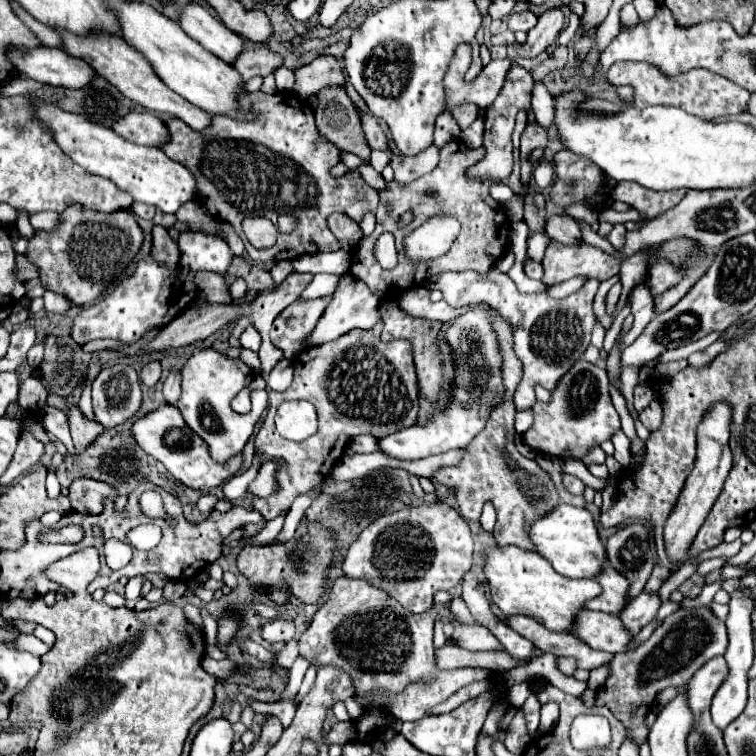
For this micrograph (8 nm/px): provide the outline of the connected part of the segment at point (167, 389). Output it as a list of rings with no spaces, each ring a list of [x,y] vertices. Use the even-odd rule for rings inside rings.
[[[173,369],[167,377],[167,381],[163,383],[163,395],[165,395],[165,401],[175,405],[179,401],[179,395],[181,395],[181,371],[179,369]]]

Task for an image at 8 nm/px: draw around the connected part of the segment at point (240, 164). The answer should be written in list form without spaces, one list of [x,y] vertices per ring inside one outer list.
[[[257,91],[247,97],[239,95],[237,101],[241,107],[249,107],[253,119],[215,115],[211,127],[203,131],[191,131],[181,119],[169,119],[167,129],[171,129],[171,137],[159,145],[159,149],[195,175],[197,195],[201,195],[205,209],[217,219],[231,223],[237,233],[241,233],[243,215],[289,213],[299,219],[297,231],[279,235],[273,247],[255,249],[251,243],[245,243],[253,261],[277,263],[299,257],[301,253],[337,251],[339,243],[327,227],[327,217],[337,211],[359,223],[367,209],[375,211],[377,191],[369,187],[361,175],[345,175],[339,179],[329,175],[329,169],[339,159],[339,151],[319,135],[313,109],[305,99],[295,99],[291,91],[271,95]]]

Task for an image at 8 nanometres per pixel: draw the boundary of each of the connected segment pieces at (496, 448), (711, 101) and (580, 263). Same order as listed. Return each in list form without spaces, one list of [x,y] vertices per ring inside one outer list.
[[[487,303],[479,305],[467,305],[461,309],[461,313],[471,311],[475,307],[485,307],[493,331],[499,339],[499,351],[501,351],[501,377],[505,385],[503,401],[495,405],[491,411],[491,417],[487,421],[487,427],[465,447],[467,455],[457,467],[443,467],[439,469],[433,479],[439,483],[445,483],[449,487],[457,489],[457,503],[459,503],[459,512],[466,520],[477,519],[481,515],[481,509],[485,501],[491,501],[497,509],[497,525],[493,529],[497,545],[517,545],[521,549],[533,551],[533,543],[527,535],[527,527],[531,525],[533,519],[549,513],[555,505],[559,505],[559,495],[557,489],[549,477],[547,471],[539,467],[535,459],[523,457],[515,443],[513,443],[513,417],[515,417],[515,405],[513,405],[513,393],[515,387],[519,385],[519,379],[523,377],[523,367],[513,351],[513,335],[511,335],[511,323],[507,323],[499,311],[493,311]]]
[[[615,63],[607,71],[607,79],[611,85],[633,85],[635,87],[635,107],[643,109],[649,105],[671,105],[679,107],[691,115],[697,115],[707,121],[715,121],[725,115],[737,115],[745,111],[749,101],[749,91],[743,87],[731,83],[729,79],[711,73],[707,69],[691,69],[689,73],[681,73],[677,77],[667,79],[665,75],[659,75],[659,69],[645,63]]]
[[[551,241],[545,257],[541,261],[545,275],[543,283],[557,285],[563,283],[575,275],[595,277],[599,281],[605,281],[619,271],[619,261],[605,251],[591,247],[587,243],[581,243],[577,247],[567,247],[557,241]]]

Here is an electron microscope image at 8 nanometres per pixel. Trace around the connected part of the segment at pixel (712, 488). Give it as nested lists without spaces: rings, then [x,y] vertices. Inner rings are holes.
[[[721,401],[721,403],[713,403],[711,409],[703,415],[699,427],[697,427],[697,459],[695,459],[695,467],[691,471],[691,475],[685,481],[685,487],[671,511],[671,515],[667,517],[665,523],[665,551],[669,561],[675,565],[675,569],[671,573],[677,573],[681,569],[683,563],[701,563],[705,559],[716,557],[732,557],[737,554],[743,543],[737,539],[731,543],[722,542],[717,547],[703,551],[699,555],[691,555],[691,543],[695,539],[695,535],[699,533],[699,527],[703,525],[703,519],[707,519],[715,499],[719,497],[719,491],[723,489],[723,483],[731,471],[731,449],[729,449],[729,423],[731,423],[731,405]]]

